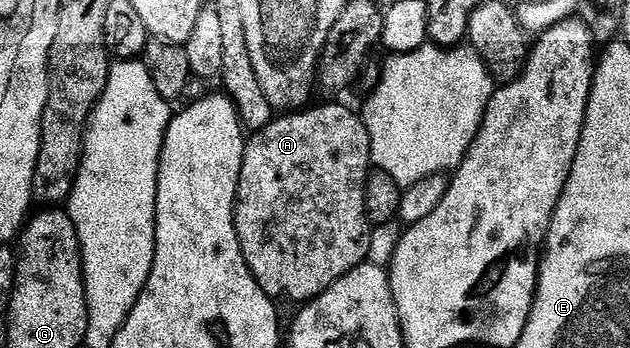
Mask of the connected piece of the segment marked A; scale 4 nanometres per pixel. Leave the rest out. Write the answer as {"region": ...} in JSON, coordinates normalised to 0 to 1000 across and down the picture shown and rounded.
{"region":[[[511,299],[506,310],[481,307],[478,316],[462,319],[459,328],[443,330],[429,348],[419,374],[402,382],[392,399],[384,486],[378,514],[378,575],[371,583],[371,647],[381,695],[381,718],[387,730],[387,753],[394,776],[406,799],[413,833],[425,845],[430,862],[462,862],[467,879],[478,879],[494,862],[500,862],[514,833],[521,833],[546,787],[552,787],[565,764],[583,756],[587,724],[587,664],[590,647],[581,621],[581,514],[590,491],[587,454],[587,388],[581,371],[581,348],[568,333],[556,310],[543,299]]]}

